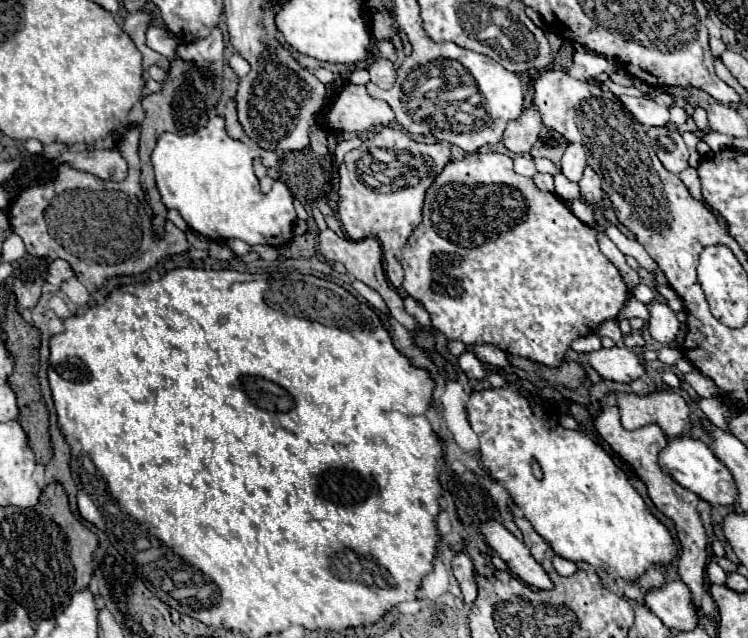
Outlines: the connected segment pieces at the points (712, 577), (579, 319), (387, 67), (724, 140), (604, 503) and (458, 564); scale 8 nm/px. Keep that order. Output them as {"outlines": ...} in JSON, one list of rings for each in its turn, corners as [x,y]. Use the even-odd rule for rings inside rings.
{"outlines":[[[[710,562],[710,564],[708,564],[708,580],[710,580],[712,584],[724,584],[724,582],[726,582],[726,574],[724,574],[724,570],[722,570],[718,564]]],[[[488,152],[488,154],[470,154],[462,160],[452,160],[444,166],[444,170],[438,174],[438,178],[434,178],[432,186],[426,192],[424,198],[424,206],[422,206],[422,222],[420,226],[412,232],[412,236],[408,238],[406,246],[402,248],[402,268],[404,268],[404,292],[418,300],[426,312],[430,314],[432,326],[436,330],[440,330],[442,334],[446,334],[450,340],[460,340],[464,344],[492,344],[498,346],[500,350],[508,352],[508,354],[516,354],[534,362],[540,362],[544,366],[550,368],[558,368],[564,352],[570,348],[570,342],[578,336],[586,336],[586,334],[594,334],[598,330],[598,324],[602,324],[604,320],[612,320],[620,314],[626,298],[628,298],[628,288],[622,282],[620,272],[616,270],[616,266],[612,266],[612,262],[600,252],[598,244],[596,244],[596,230],[586,226],[584,222],[580,222],[564,204],[562,200],[558,200],[554,194],[550,192],[540,192],[536,188],[536,184],[532,182],[532,178],[520,176],[512,170],[512,158],[508,158],[506,154],[498,154],[498,152]]],[[[374,58],[372,62],[372,82],[380,88],[392,88],[396,80],[396,68],[388,58]]],[[[710,132],[704,142],[712,148],[712,152],[718,152],[722,148],[730,148],[732,146],[732,138],[726,136],[726,134],[718,134],[718,132]]],[[[506,382],[502,388],[472,390],[466,402],[466,414],[472,430],[480,438],[480,464],[486,474],[504,486],[522,510],[534,530],[552,546],[552,550],[572,562],[588,562],[594,568],[604,568],[612,578],[636,582],[654,564],[668,564],[676,556],[676,546],[670,532],[648,510],[640,494],[632,488],[622,468],[614,464],[610,454],[600,444],[580,430],[566,430],[558,424],[558,416],[550,416],[538,398],[528,398],[520,392],[520,384]],[[532,462],[538,462],[544,478],[536,480]]],[[[460,552],[452,558],[452,572],[460,584],[460,590],[462,590],[466,604],[472,604],[476,600],[476,584],[474,584],[472,568],[474,568],[472,560],[464,552]]]]}

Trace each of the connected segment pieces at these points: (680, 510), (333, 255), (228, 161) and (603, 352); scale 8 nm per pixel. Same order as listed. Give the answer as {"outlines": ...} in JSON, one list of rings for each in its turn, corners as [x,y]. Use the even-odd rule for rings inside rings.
{"outlines":[[[[616,405],[603,409],[596,416],[594,426],[600,432],[600,436],[610,444],[610,448],[636,470],[636,474],[640,476],[640,480],[646,484],[648,496],[656,504],[656,508],[666,518],[670,518],[674,522],[674,528],[676,528],[678,540],[680,540],[680,554],[678,554],[678,560],[676,560],[676,572],[678,572],[680,580],[684,584],[688,584],[688,588],[692,592],[694,606],[700,608],[702,594],[706,594],[706,590],[704,590],[704,576],[706,576],[706,564],[708,564],[708,550],[706,550],[708,548],[708,538],[706,538],[704,526],[702,526],[700,516],[698,516],[698,510],[696,510],[696,504],[698,504],[700,498],[694,492],[690,492],[690,490],[682,488],[680,484],[676,484],[670,476],[666,476],[660,470],[660,466],[658,466],[658,452],[668,442],[666,436],[664,436],[664,432],[656,424],[646,424],[646,426],[642,426],[638,430],[628,432],[621,425],[620,410]]],[[[324,230],[324,232],[320,232],[320,236],[318,236],[318,244],[320,244],[320,252],[322,252],[322,256],[324,256],[326,260],[330,260],[330,262],[342,262],[342,264],[346,266],[346,272],[348,272],[350,276],[354,276],[356,280],[364,282],[364,284],[370,286],[372,290],[376,290],[376,292],[384,298],[384,302],[388,304],[388,310],[390,310],[392,318],[396,318],[396,320],[398,320],[406,330],[410,330],[410,332],[416,328],[414,318],[412,318],[410,314],[406,314],[406,310],[404,310],[402,298],[398,296],[396,290],[392,290],[392,288],[388,286],[388,280],[386,280],[384,268],[382,268],[382,252],[380,252],[378,240],[366,238],[366,240],[354,242],[354,240],[348,240],[348,238],[340,238],[340,236],[334,234],[332,230]]],[[[222,116],[210,118],[204,128],[188,136],[162,134],[152,152],[162,202],[166,208],[178,210],[192,230],[216,242],[238,238],[250,246],[284,246],[292,238],[296,220],[292,194],[280,180],[274,182],[268,194],[262,194],[254,174],[254,160],[260,160],[266,168],[278,164],[274,150],[262,150],[260,146],[230,138],[224,130]]],[[[600,348],[584,354],[586,362],[602,376],[614,382],[632,382],[644,376],[644,366],[640,358],[628,348]]]]}

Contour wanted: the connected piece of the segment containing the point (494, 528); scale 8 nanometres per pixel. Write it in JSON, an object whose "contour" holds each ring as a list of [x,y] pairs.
{"contour":[[[496,520],[482,522],[480,532],[486,538],[488,546],[508,564],[514,576],[536,588],[552,588],[552,582],[544,568],[532,558],[528,548],[518,538],[514,538],[502,524],[498,524]]]}

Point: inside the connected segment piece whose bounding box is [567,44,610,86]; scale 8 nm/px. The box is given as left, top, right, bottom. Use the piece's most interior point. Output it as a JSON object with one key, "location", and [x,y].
{"location":[586,66]}

